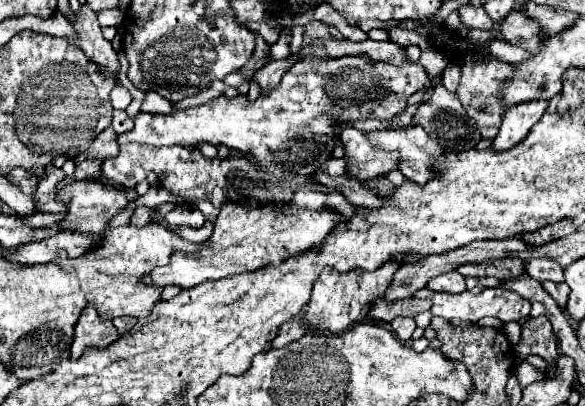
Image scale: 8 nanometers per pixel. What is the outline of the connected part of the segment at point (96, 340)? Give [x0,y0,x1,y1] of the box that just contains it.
[71,305,119,359]

